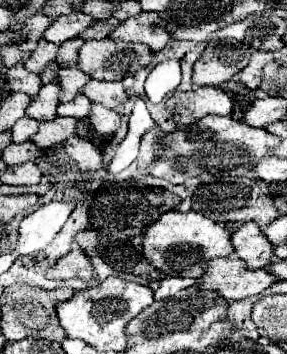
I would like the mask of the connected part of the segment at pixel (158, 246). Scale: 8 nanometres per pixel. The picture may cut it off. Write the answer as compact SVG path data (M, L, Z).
M167 211L143 235L143 257L157 271L173 277L179 275L179 277L197 279L201 271L205 271L203 269L205 259L229 257L231 253L233 253L233 245L229 243L229 231L197 211L187 211L187 213Z

